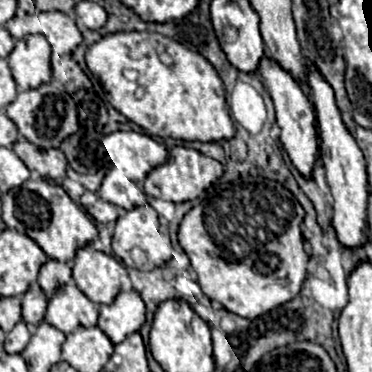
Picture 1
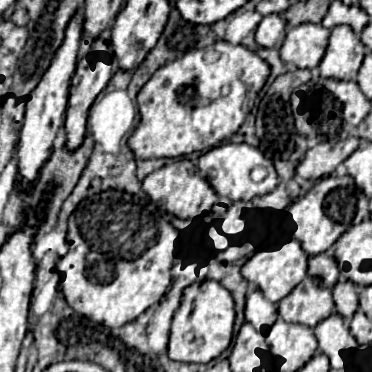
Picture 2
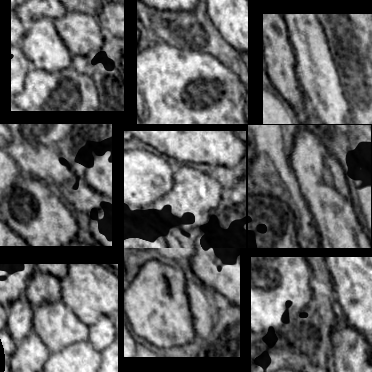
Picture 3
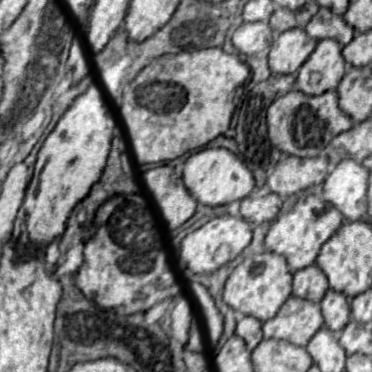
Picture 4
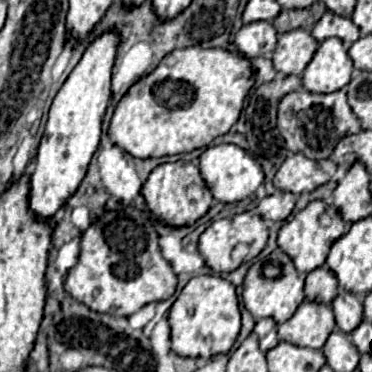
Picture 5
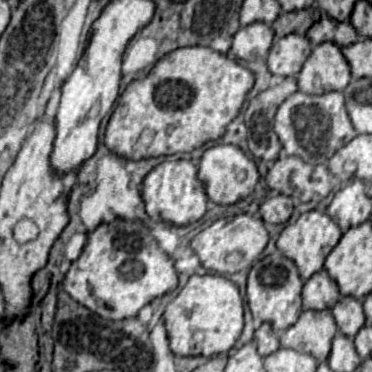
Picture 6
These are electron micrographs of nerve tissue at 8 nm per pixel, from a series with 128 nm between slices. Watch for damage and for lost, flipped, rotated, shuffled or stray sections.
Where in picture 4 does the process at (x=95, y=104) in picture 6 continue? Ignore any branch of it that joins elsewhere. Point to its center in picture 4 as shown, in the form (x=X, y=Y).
(x=74, y=153)

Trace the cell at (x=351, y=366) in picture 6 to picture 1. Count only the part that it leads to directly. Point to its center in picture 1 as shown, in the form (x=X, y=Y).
(x=43, y=352)

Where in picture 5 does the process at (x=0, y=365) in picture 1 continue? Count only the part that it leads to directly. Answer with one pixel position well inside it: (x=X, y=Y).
(x=371, y=367)

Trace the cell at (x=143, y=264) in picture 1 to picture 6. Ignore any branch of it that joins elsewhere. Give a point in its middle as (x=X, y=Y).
(x=243, y=234)

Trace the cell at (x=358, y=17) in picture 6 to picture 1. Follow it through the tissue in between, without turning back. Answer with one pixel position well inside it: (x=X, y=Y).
(x=1, y=4)

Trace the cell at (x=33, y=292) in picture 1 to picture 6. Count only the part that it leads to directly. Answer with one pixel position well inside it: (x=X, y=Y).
(x=347, y=312)

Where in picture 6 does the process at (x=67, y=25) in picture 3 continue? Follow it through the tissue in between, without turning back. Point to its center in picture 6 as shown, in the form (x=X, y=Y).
(x=287, y=55)

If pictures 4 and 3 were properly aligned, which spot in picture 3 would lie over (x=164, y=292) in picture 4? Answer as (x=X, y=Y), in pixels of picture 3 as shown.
(x=217, y=283)

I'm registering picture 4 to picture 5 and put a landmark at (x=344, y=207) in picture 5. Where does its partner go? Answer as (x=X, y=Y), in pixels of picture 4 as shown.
(x=333, y=211)

